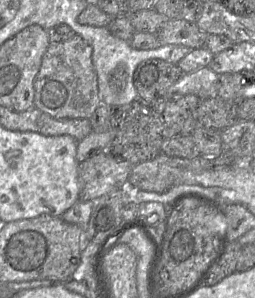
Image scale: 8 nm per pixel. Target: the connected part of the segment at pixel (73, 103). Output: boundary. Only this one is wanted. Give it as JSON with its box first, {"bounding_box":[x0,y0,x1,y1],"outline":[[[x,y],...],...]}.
{"bounding_box":[34,34,100,119],"outline":[[[78,34],[50,43],[34,79],[34,107],[55,119],[89,119],[100,103],[92,46]]]}

